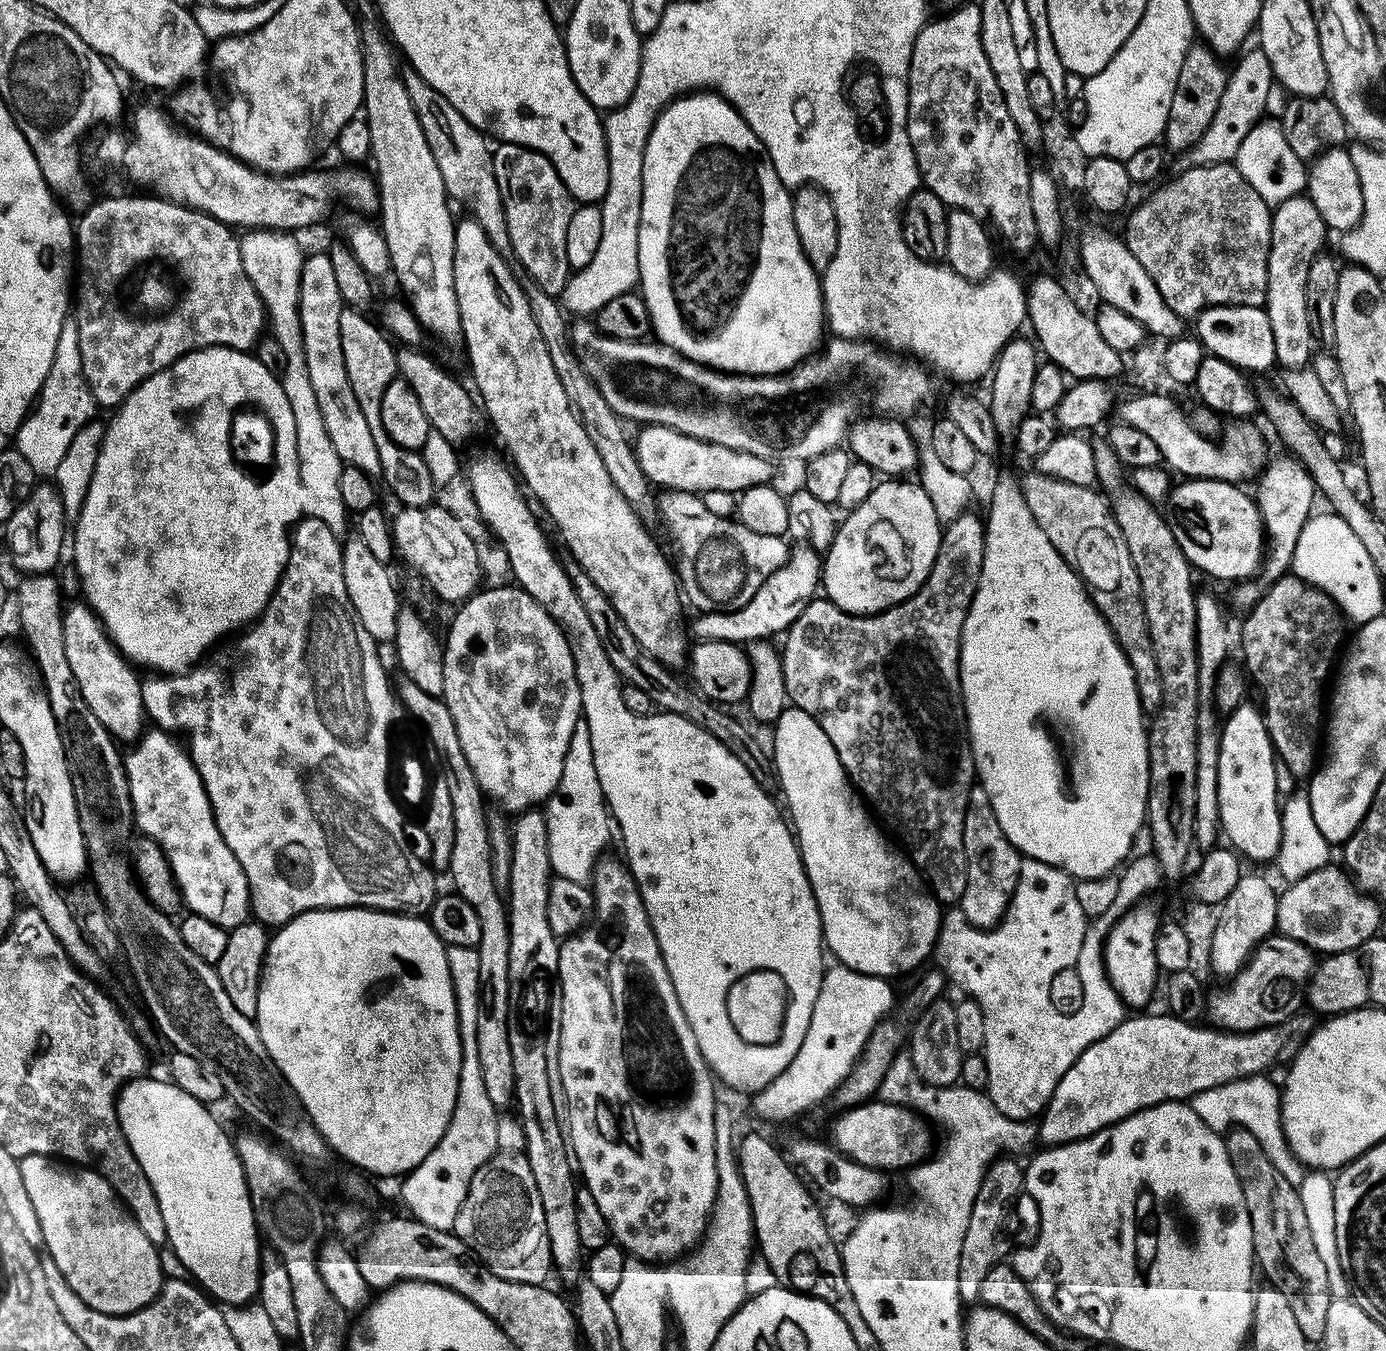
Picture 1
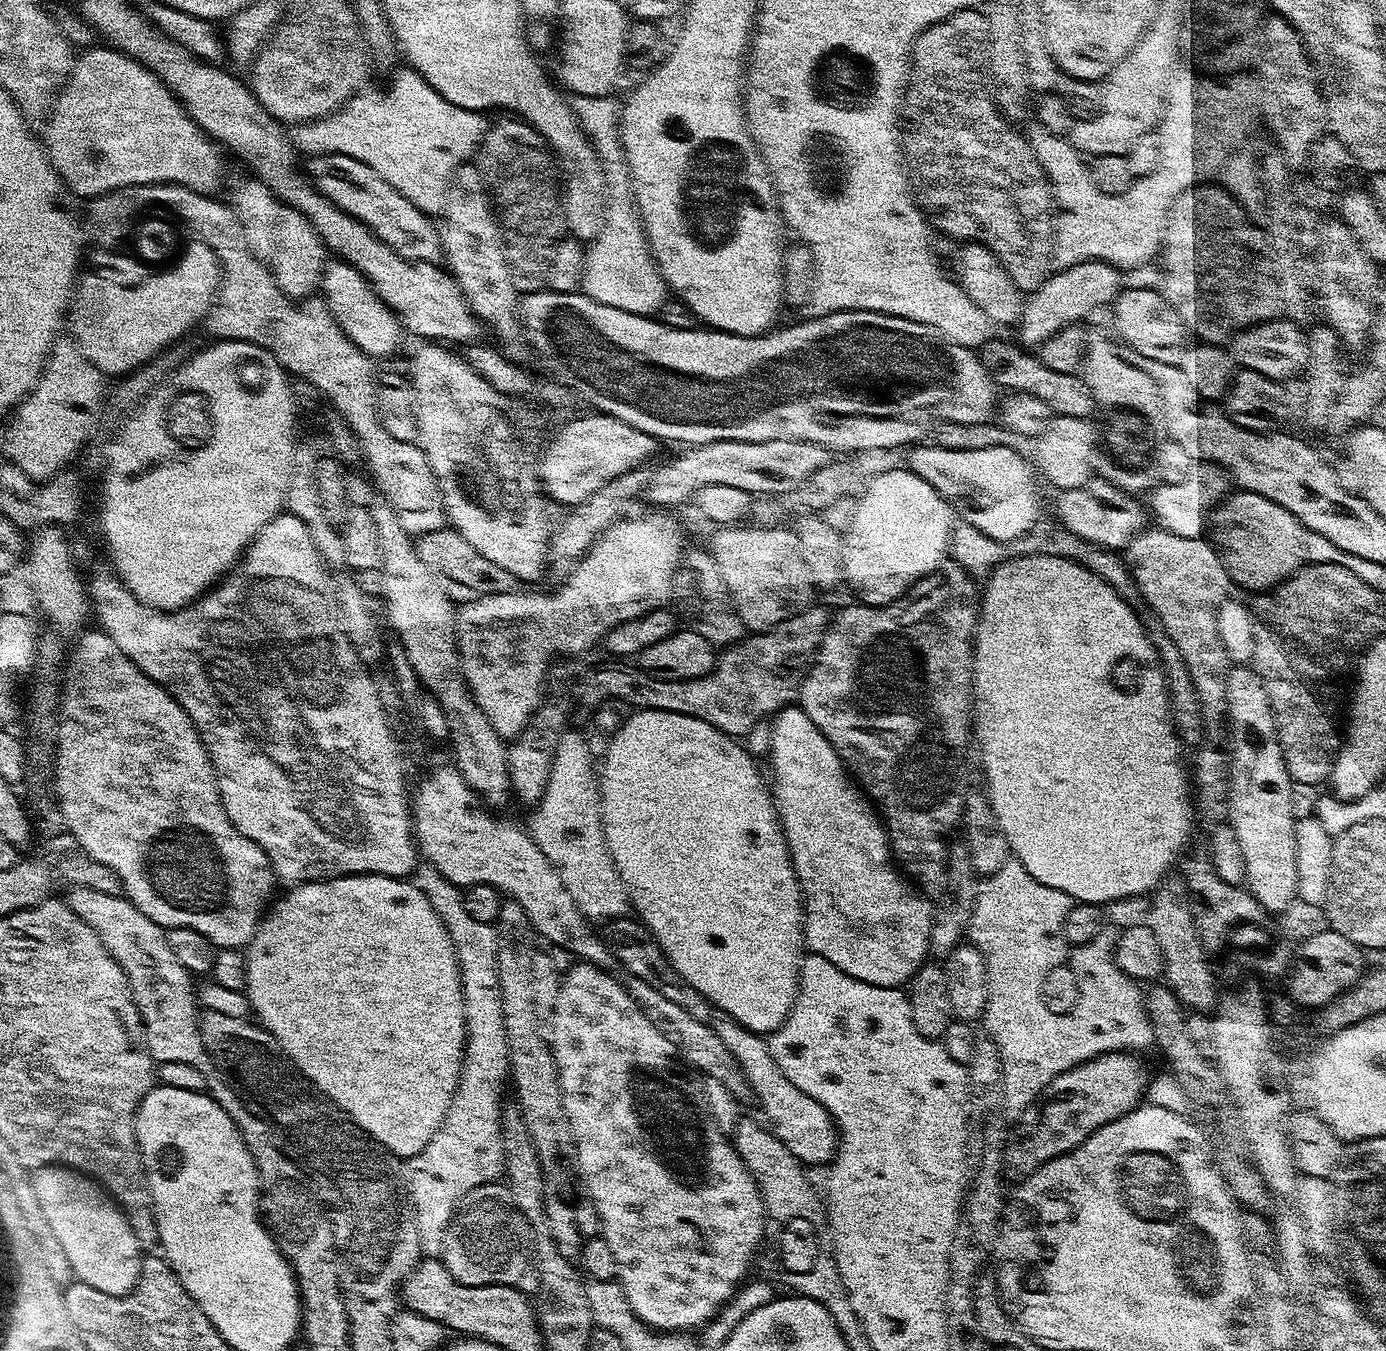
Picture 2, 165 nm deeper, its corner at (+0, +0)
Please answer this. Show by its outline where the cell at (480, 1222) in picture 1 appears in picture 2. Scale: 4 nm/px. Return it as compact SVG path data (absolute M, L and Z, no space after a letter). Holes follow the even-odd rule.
M500 1182L474 1186L460 1199L440 1243L439 1259L455 1280L466 1286L505 1284L528 1294L535 1287L532 1231Z

